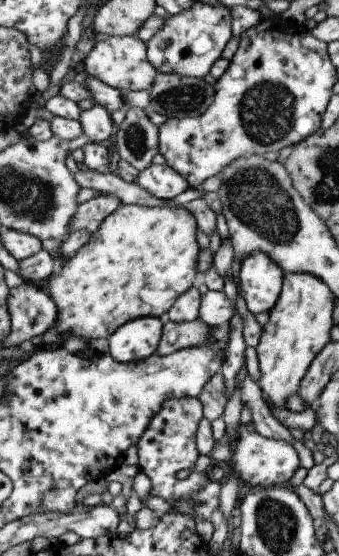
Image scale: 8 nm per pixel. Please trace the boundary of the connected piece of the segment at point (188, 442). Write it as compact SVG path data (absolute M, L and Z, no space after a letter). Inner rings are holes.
M199 398L169 399L155 415L149 430L138 444L139 469L143 470L152 481L152 496L161 497L167 502L177 502L199 494L210 485L210 477L206 471L197 469L202 454L198 447L198 435L205 419L206 410ZM181 471L192 473L187 479L181 479L179 477Z

